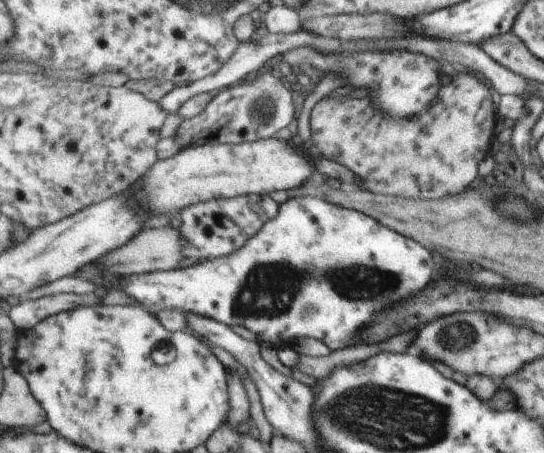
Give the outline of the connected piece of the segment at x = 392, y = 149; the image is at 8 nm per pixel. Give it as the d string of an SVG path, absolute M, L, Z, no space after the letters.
M459 72L455 77L448 77L447 83L439 89L439 95L435 97L435 103L423 113L417 115L415 119L403 119L403 121L393 121L393 119L385 119L381 113L377 113L371 107L369 99L349 99L349 97L332 98L319 101L313 108L310 116L311 125L311 145L328 159L335 160L359 176L359 179L367 179L366 190L383 195L403 195L403 199L437 199L450 197L451 193L459 193L467 191L467 187L471 187L471 183L475 183L475 179L479 179L479 163L483 163L483 157L489 155L490 147L496 136L493 135L493 123L499 123L499 108L495 107L495 95L491 95L491 86L487 85L487 79L479 79L479 75L471 75Z

